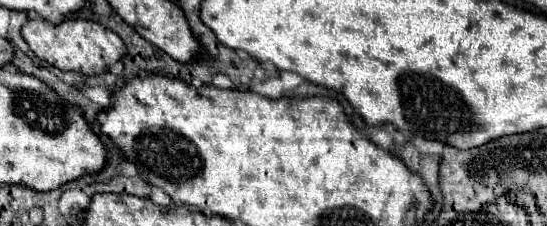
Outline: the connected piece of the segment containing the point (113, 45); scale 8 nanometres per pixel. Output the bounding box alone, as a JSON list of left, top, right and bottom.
[21,17,127,75]

